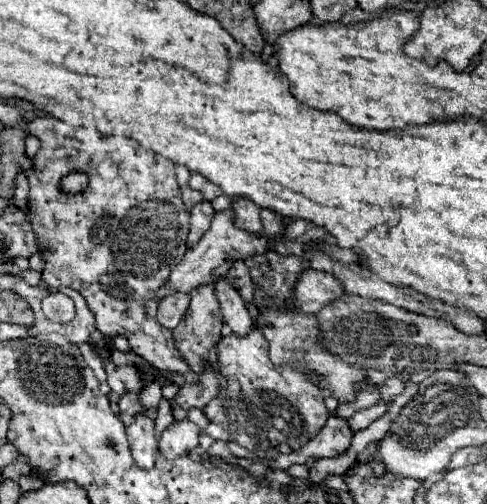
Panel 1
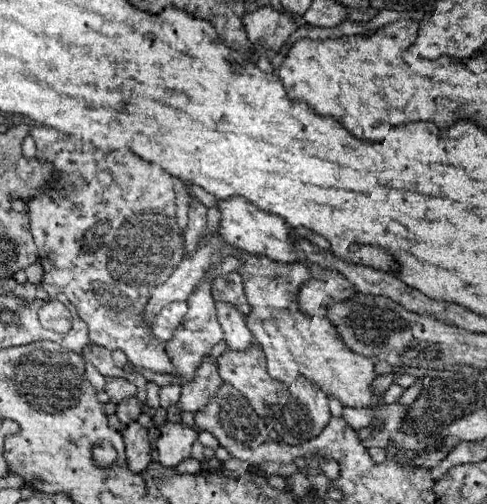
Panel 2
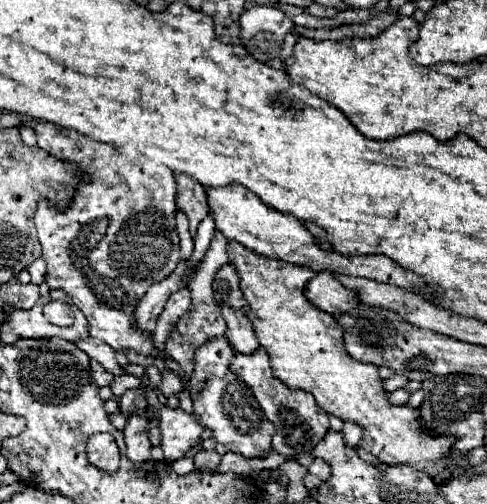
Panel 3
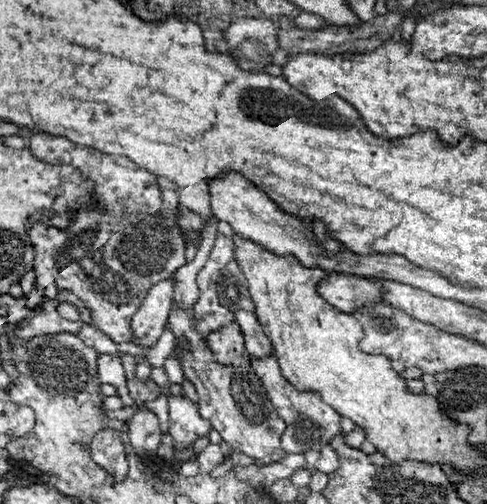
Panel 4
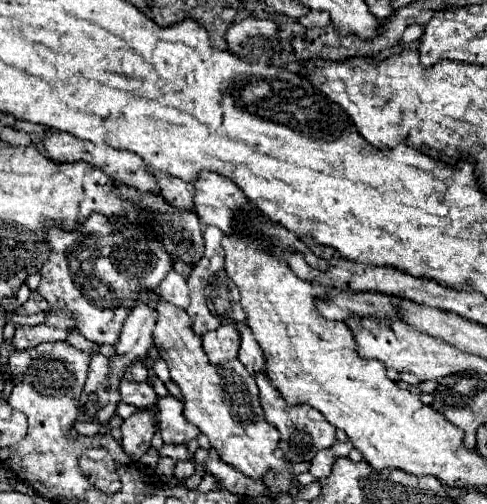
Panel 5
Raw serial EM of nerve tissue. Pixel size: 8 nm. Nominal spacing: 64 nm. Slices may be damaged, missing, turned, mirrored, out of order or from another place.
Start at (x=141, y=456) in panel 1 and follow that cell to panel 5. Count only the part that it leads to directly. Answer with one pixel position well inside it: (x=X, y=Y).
(x=137, y=433)

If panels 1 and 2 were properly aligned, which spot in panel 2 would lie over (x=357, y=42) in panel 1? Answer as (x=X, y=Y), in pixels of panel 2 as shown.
(x=354, y=49)

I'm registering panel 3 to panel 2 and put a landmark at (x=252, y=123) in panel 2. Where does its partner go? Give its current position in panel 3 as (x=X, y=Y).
(x=255, y=116)

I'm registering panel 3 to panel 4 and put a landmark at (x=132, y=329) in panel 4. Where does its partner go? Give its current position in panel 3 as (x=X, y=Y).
(x=124, y=335)

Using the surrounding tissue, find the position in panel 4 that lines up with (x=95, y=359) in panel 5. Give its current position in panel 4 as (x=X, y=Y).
(x=103, y=353)

